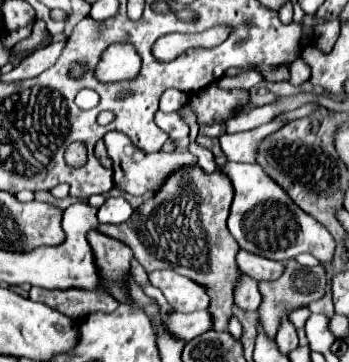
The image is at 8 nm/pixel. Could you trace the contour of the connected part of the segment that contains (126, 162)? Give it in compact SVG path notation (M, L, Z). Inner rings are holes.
M109 132L105 134L105 146L107 146L107 152L113 160L113 182L115 182L115 188L121 190L121 192L127 192L131 196L143 196L145 192L157 192L165 180L185 168L185 166L197 166L197 158L185 150L185 152L179 152L179 150L173 150L173 152L153 152L153 154L147 154L143 150L139 150L123 132Z

